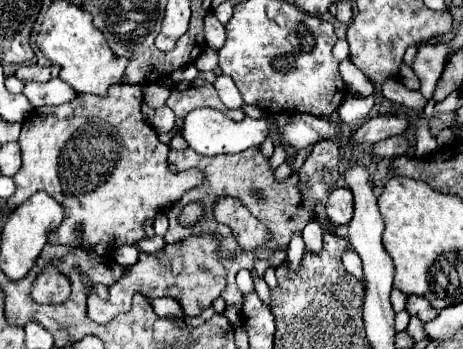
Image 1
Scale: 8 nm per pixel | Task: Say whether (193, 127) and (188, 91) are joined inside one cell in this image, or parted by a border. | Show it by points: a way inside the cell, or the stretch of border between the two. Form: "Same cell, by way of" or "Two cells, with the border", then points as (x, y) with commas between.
Two cells, with the border (183, 119), (192, 110), (201, 107), (219, 110), (224, 116), (234, 119), (236, 122), (241, 122), (245, 116)

